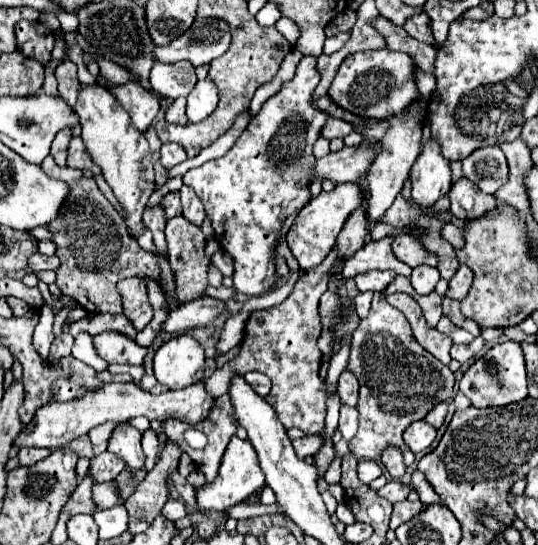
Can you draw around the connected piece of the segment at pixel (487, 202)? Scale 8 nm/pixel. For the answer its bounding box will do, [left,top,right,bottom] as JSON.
[448,177,496,221]

